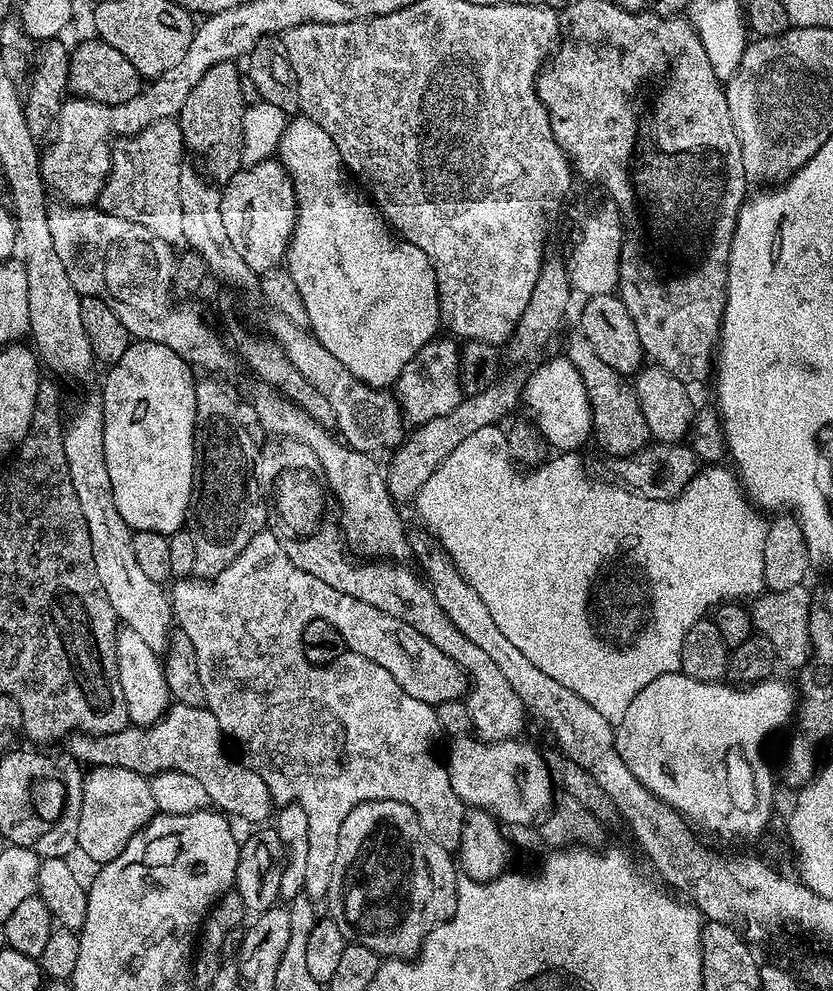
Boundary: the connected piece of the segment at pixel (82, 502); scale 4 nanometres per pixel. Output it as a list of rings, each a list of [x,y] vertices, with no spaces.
[[[99,395],[92,396],[76,413],[72,416],[72,421],[67,421],[64,429],[64,449],[66,450],[66,466],[70,466],[70,482],[74,482],[74,494],[78,498],[78,506],[82,510],[82,518],[86,518],[86,526],[90,530],[90,546],[94,554],[94,570],[98,570],[98,582],[102,582],[102,590],[106,590],[106,598],[110,602],[110,606],[114,606],[116,611],[116,619],[123,627],[136,631],[150,646],[150,650],[154,650],[157,654],[163,654],[168,650],[168,641],[174,631],[174,617],[172,615],[172,602],[169,593],[163,587],[154,582],[150,582],[150,578],[146,578],[144,573],[138,567],[138,561],[134,558],[134,546],[132,545],[133,529],[129,528],[127,522],[122,518],[122,514],[118,514],[118,506],[114,506],[114,486],[110,482],[110,473],[106,471],[106,442],[104,441],[104,401]]]

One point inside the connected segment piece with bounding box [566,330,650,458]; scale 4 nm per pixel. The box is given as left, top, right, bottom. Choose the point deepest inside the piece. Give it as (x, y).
(617, 424)

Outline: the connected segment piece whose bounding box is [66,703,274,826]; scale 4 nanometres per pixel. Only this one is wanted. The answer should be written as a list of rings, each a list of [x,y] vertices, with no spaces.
[[[173,703],[165,712],[162,719],[154,722],[148,728],[138,728],[129,726],[118,730],[114,734],[102,734],[101,736],[86,736],[83,734],[73,734],[67,737],[68,752],[76,760],[81,760],[87,766],[122,766],[122,770],[134,770],[140,772],[143,776],[149,778],[158,772],[181,772],[190,774],[190,778],[198,778],[199,784],[206,789],[209,801],[219,811],[227,814],[229,817],[237,816],[240,820],[245,820],[251,826],[260,826],[265,823],[268,815],[271,817],[274,812],[274,801],[270,790],[266,790],[266,782],[254,774],[254,770],[248,767],[247,763],[232,764],[230,757],[224,753],[224,744],[226,737],[220,731],[218,718],[208,707],[195,708],[185,704]]]

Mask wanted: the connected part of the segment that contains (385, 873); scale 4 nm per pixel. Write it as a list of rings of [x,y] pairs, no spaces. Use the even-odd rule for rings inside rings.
[[[367,800],[350,814],[346,814],[346,822],[342,822],[342,830],[338,830],[338,854],[335,855],[334,874],[331,875],[330,890],[326,897],[326,905],[330,911],[330,918],[342,930],[345,941],[361,944],[370,950],[374,950],[382,958],[412,958],[419,953],[424,939],[430,934],[430,930],[438,924],[444,923],[452,915],[456,908],[456,882],[458,879],[458,864],[453,853],[438,843],[435,838],[422,826],[418,814],[409,804],[403,804],[397,800]]]

